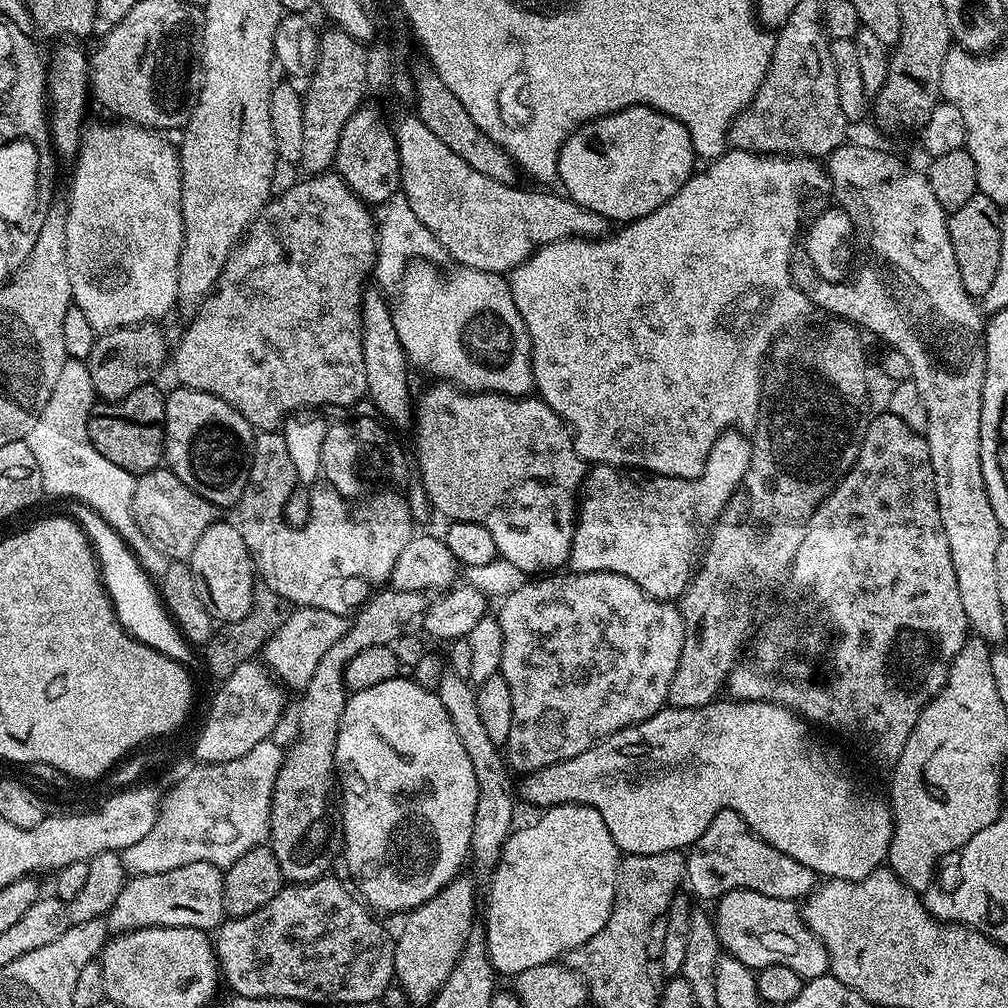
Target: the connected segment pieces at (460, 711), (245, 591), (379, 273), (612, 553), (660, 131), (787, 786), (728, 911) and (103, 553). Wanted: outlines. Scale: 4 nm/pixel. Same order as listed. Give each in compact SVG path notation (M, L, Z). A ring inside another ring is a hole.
M445 670L434 691L442 702L442 706L446 706L446 714L450 714L450 722L454 722L454 731L458 733L462 747L470 758L470 766L474 766L474 778L478 778L476 787L478 806L474 810L474 830L470 834L468 851L470 864L476 867L475 875L488 878L495 872L504 844L514 831L512 819L516 816L517 804L514 799L514 780L512 784L514 776L509 769L501 745L495 744L484 728L478 711L475 687L465 677ZM512 796L514 801L512 801Z
M235 523L211 524L206 534L198 538L198 546L194 546L186 563L194 574L198 598L202 598L202 606L206 606L213 621L232 624L235 620L246 618L252 605L254 565L252 555L246 550L246 542L242 542L242 534L236 529Z
M401 190L392 195L389 200L391 208L385 208L377 225L376 265L373 268L375 283L386 292L395 291L404 279L404 272L410 262L427 262L437 266L447 261L448 255L434 234L426 228L414 210L410 208L409 199Z
M740 430L724 432L710 450L703 474L695 480L633 474L609 464L589 467L584 477L582 495L578 500L572 552L568 556L571 571L622 574L638 582L638 586L642 586L642 590L646 590L646 594L656 600L679 601L702 559L700 527L703 524L715 525L723 517L720 515L723 514L724 507L731 502L735 492L737 495L741 491L746 470L750 470L752 440L744 436L747 435Z
M635 104L610 116L589 120L572 132L560 148L556 175L568 199L578 202L578 206L594 210L594 214L602 214L610 222L631 222L670 202L670 198L674 198L674 194L678 194L680 187L692 177L697 164L690 134L680 122L664 112L647 108L645 104Z
M720 698L715 702L701 708L674 708L665 706L655 712L646 722L638 722L629 728L618 730L604 740L592 744L590 750L582 750L574 758L566 758L557 764L539 768L537 772L527 773L524 780L519 781L518 796L521 801L533 804L536 810L547 810L559 804L585 804L598 814L602 814L602 822L610 830L610 838L619 846L621 853L633 856L634 854L662 854L663 852L679 852L691 848L692 844L710 826L714 814L722 810L734 810L746 823L752 827L757 836L761 836L767 844L782 850L782 854L790 854L794 862L802 862L817 877L830 880L861 880L866 878L874 869L881 867L887 861L888 847L892 837L892 809L884 804L863 784L852 777L848 764L828 744L823 744L810 727L809 721L783 704L770 700L733 700Z
M730 890L715 901L714 923L718 942L727 955L738 958L747 968L759 970L766 966L790 966L806 982L828 976L826 948L804 924L797 901L770 898L754 890Z
M69 501L66 506L65 513L75 520L87 534L96 555L97 564L100 565L101 579L104 581L104 587L115 606L120 624L136 640L140 640L151 649L158 650L159 653L171 660L178 661L185 668L194 670L197 664L199 666L200 660L197 653L196 656L194 654L195 649L181 634L172 617L169 616L153 579L142 570L141 564L138 563L136 556L129 550L121 536L98 513L84 503Z

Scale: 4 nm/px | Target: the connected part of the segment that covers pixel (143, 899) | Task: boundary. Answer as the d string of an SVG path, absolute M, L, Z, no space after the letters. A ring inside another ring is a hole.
M190 862L186 866L178 866L174 870L166 870L158 874L136 874L125 883L122 894L118 894L118 902L114 902L114 906L109 910L106 917L109 929L113 933L133 932L135 928L199 928L201 930L215 930L220 927L225 919L224 899L222 898L222 890L224 889L224 872L214 867L210 862Z

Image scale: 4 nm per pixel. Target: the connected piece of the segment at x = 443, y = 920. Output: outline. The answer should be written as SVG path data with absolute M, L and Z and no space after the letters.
M467 874L456 876L434 898L422 902L422 906L413 908L403 917L404 925L400 936L395 937L394 970L395 983L408 995L412 1004L431 1005L432 999L442 990L454 962L462 954L464 944L476 924L476 884L477 881Z

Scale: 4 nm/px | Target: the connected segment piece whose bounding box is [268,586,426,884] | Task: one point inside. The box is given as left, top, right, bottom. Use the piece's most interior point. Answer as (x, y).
(302, 825)

